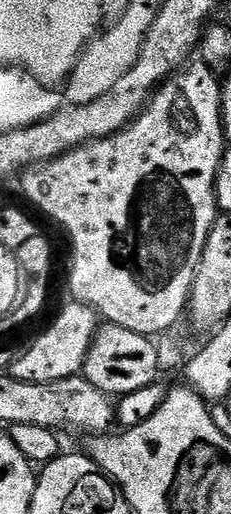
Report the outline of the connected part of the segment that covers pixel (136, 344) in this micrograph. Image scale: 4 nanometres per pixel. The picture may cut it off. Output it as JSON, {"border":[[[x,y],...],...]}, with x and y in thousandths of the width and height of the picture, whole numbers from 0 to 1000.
{"border":[[[463,628],[429,636],[411,650],[372,702],[355,708],[355,724],[381,745],[481,774],[524,774],[589,759],[623,759],[623,751],[671,745],[693,732],[684,671],[654,656],[589,650],[589,642],[537,642],[537,634]]]}

